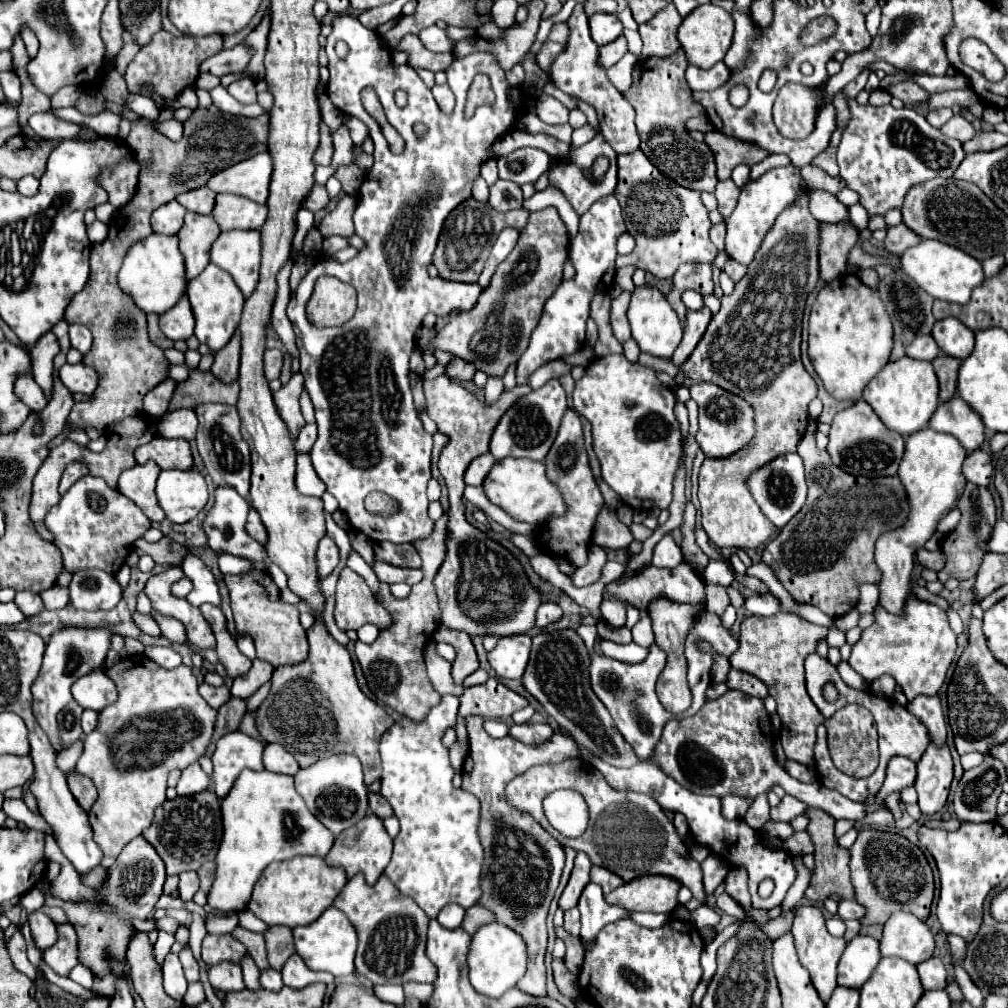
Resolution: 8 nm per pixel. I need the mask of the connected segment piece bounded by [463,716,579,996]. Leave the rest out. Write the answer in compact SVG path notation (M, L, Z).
M469 716L465 720L467 720L467 732L469 732L469 756L463 764L463 788L481 800L479 838L481 838L481 844L485 846L485 862L483 862L485 876L481 876L483 878L483 896L481 896L479 904L489 908L497 916L497 922L519 932L529 948L529 968L527 968L527 974L519 980L517 988L531 996L547 996L547 978L545 978L545 962L543 962L545 950L547 950L545 920L547 920L549 904L559 886L559 878L561 878L563 864L565 864L565 852L563 852L563 846L555 838L551 838L533 818L529 818L529 814L519 814L517 810L509 808L503 794L505 794L505 786L515 776L523 774L525 770L529 770L541 762L563 762L567 758L579 758L579 750L571 737L563 736L558 732L555 732L551 740L545 740L543 744L523 744L523 742L515 740L513 736L491 738L483 728L485 720L481 716Z

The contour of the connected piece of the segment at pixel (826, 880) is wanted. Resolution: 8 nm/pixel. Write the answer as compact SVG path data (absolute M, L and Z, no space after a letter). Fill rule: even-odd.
M817 808L807 810L807 814L811 818L807 832L809 832L811 840L815 842L815 854L813 854L815 856L815 870L811 874L809 888L805 890L805 898L815 900L815 902L823 902L831 894L839 894L843 900L853 898L853 886L849 880L849 850L843 850L837 846L837 840L833 834L835 818L831 814L825 814L823 810L817 810Z

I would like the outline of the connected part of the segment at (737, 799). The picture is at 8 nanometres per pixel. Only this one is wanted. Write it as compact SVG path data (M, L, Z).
M729 794L729 796L723 796L721 800L721 808L723 808L723 816L727 820L735 820L735 818L743 818L745 812L749 810L749 806L753 804L751 798L741 798L741 796L735 796L735 794Z

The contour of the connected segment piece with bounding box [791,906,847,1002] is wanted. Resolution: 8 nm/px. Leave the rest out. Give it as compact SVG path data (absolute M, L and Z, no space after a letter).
M801 906L801 908L797 908L791 932L795 936L795 948L797 948L799 962L809 970L813 986L817 988L819 996L823 998L823 1002L827 1002L831 998L833 990L837 988L837 964L839 964L839 958L841 958L847 942L843 938L835 938L835 936L831 936L827 932L823 912L817 906Z

